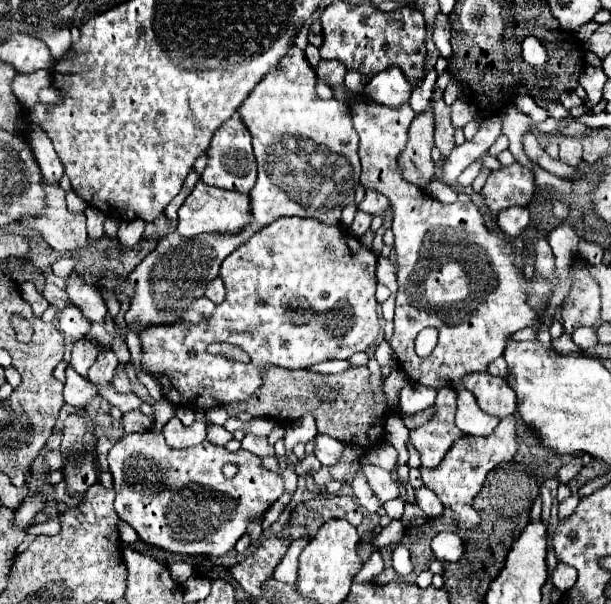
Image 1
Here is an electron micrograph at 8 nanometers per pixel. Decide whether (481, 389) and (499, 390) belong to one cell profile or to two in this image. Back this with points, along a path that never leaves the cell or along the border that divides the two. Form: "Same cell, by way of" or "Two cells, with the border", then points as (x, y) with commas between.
Same cell, by way of (490, 391)

